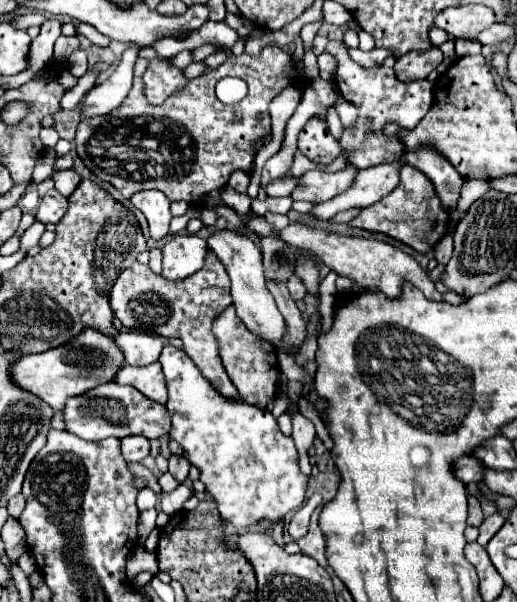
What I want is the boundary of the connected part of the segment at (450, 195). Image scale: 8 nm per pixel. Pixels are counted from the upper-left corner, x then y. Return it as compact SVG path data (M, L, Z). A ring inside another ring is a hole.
M406 152L404 162L428 176L444 210L454 210L464 178L454 170L448 160L442 160L438 152Z

